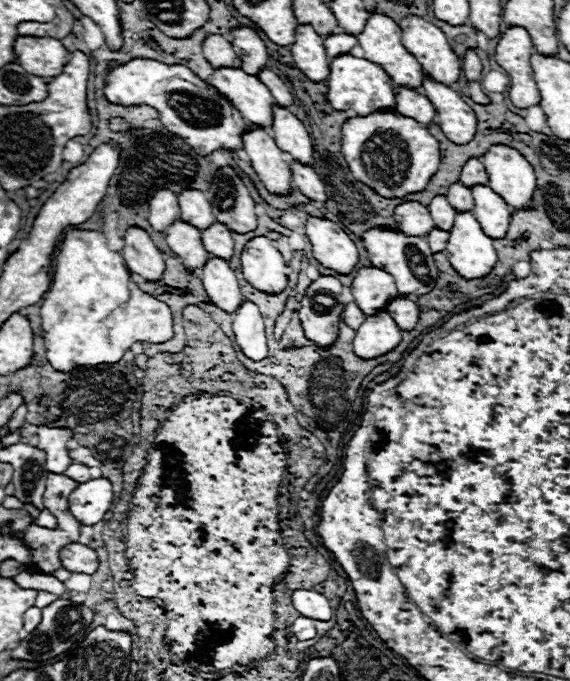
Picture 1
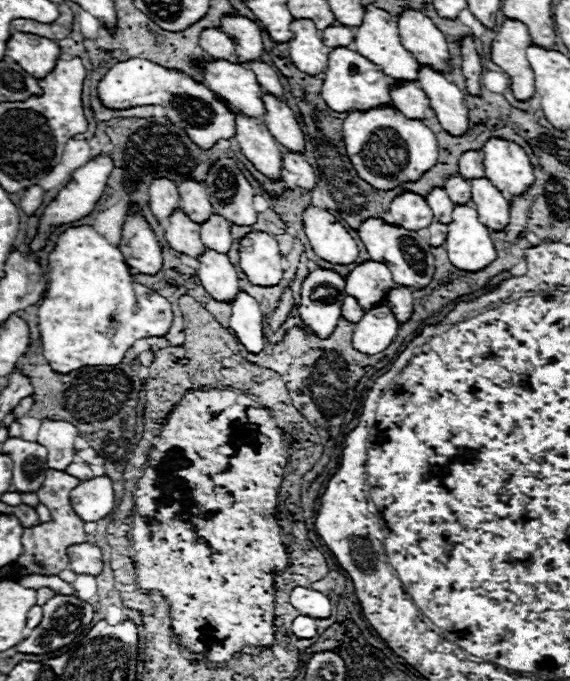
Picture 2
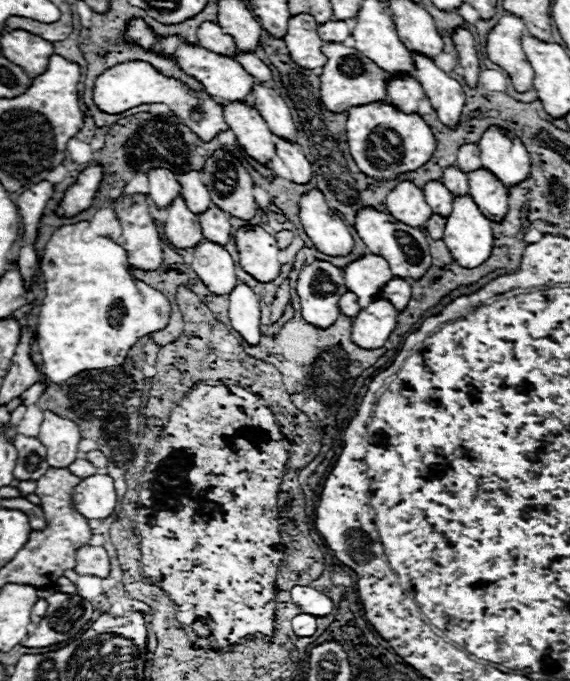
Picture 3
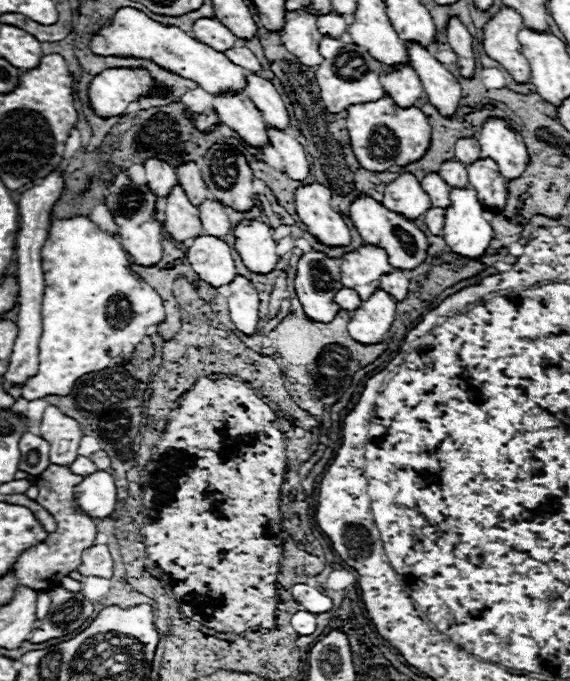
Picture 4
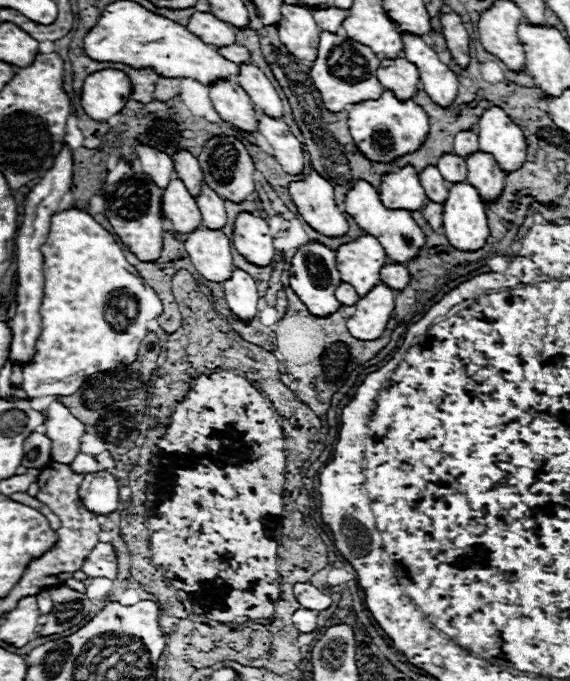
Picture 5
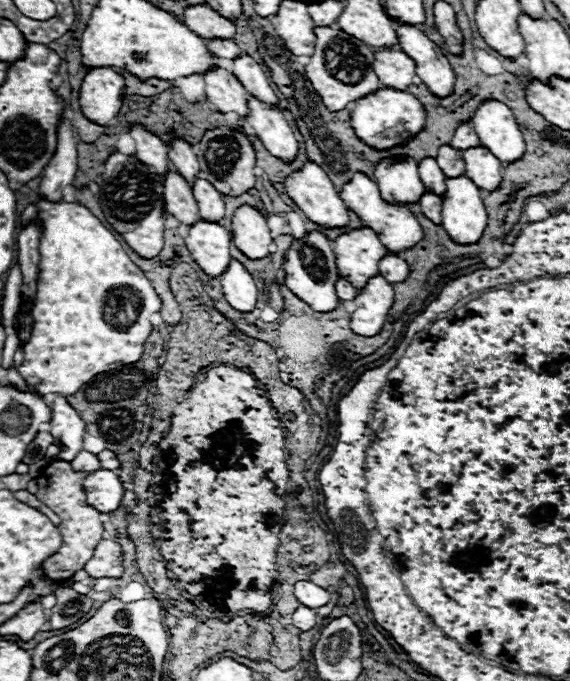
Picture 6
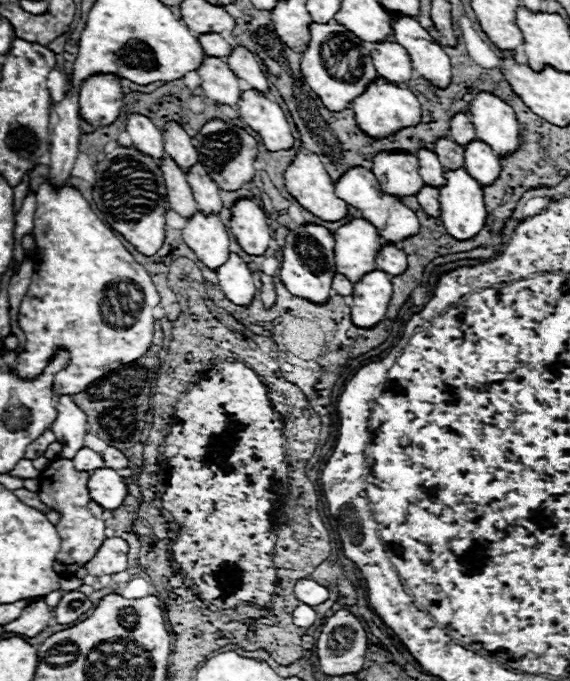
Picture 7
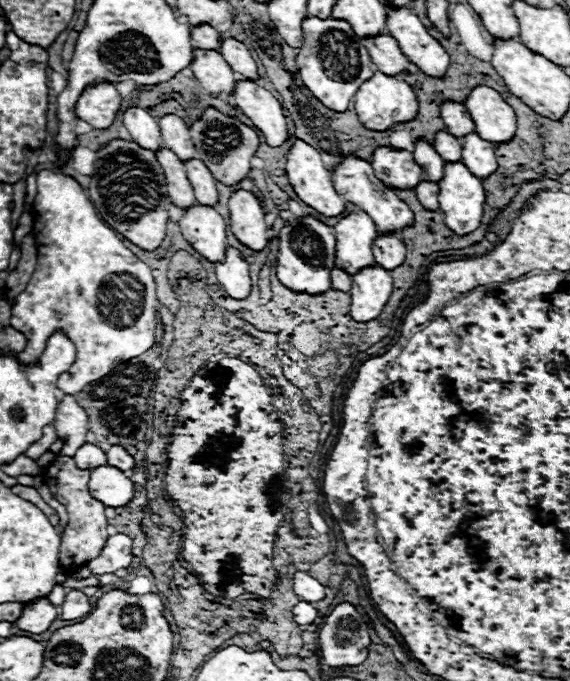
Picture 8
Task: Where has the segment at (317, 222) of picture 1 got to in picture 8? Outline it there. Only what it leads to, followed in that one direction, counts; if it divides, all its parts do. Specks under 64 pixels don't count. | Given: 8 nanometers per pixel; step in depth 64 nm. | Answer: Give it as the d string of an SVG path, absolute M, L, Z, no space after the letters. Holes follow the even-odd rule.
M294 138L288 152L286 174L298 198L324 216L336 216L344 210L344 200L334 190L330 172L320 160L320 152L300 138Z

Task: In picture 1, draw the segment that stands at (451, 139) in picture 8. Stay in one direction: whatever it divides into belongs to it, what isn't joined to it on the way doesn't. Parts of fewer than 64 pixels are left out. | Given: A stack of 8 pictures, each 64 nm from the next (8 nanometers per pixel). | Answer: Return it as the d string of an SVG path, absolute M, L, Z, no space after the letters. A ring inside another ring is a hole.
M456 182L448 188L448 194L446 194L448 202L452 204L454 210L474 210L474 198L472 198L472 192L470 188L466 188L464 184Z

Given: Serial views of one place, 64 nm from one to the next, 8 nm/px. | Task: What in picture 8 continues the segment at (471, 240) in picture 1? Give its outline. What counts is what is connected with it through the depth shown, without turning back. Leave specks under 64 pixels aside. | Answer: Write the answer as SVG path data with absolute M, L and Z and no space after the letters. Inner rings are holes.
M444 162L444 176L438 182L438 202L448 228L456 234L474 232L482 222L484 188L464 162Z

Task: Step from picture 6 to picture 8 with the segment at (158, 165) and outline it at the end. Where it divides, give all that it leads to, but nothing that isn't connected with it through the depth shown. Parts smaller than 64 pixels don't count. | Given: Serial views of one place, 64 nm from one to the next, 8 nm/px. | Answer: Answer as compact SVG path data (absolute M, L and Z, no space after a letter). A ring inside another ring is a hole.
M130 106L126 108L124 116L124 126L128 128L132 140L136 140L142 148L148 150L156 150L160 146L160 128L154 116L150 116L144 108L138 106Z

